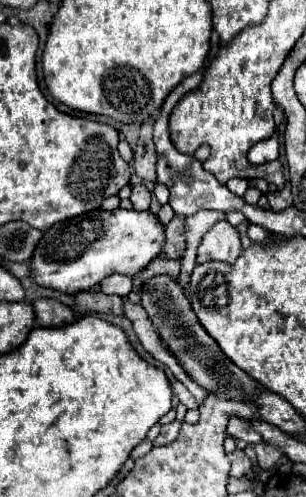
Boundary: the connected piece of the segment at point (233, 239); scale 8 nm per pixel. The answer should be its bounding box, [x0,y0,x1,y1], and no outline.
[197,220,241,264]

